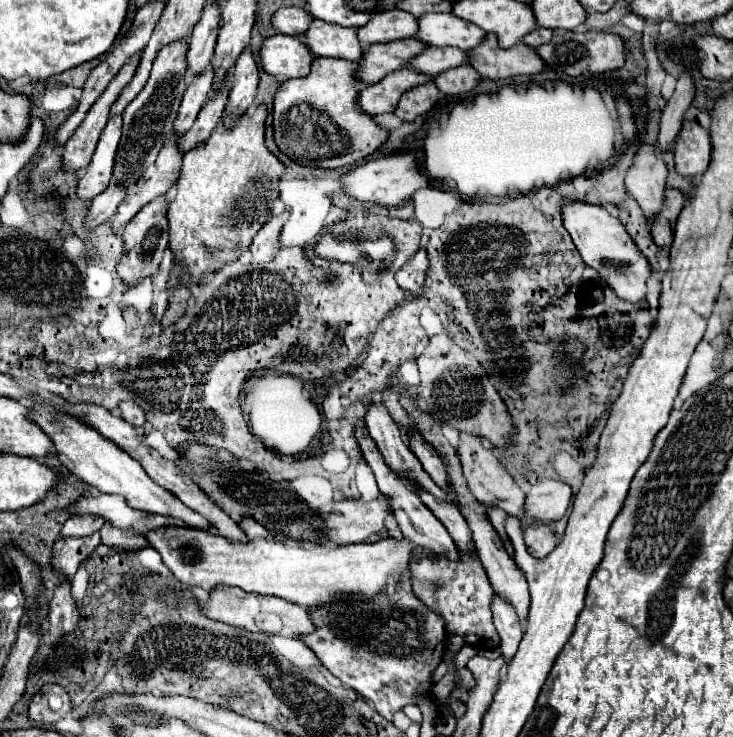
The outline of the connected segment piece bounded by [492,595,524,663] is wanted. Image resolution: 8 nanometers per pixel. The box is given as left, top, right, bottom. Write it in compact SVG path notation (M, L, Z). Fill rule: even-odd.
M498 595L492 601L492 613L494 613L496 631L498 631L500 639L502 639L502 643L500 643L502 657L504 657L506 663L510 663L510 659L518 651L518 645L520 645L520 639L522 639L522 633L524 633L524 627L518 623L518 617L516 617L514 609L504 599L500 599Z

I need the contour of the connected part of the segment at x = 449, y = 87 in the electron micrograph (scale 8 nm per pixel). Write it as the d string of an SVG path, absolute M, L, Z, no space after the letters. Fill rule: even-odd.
M462 65L462 67L454 67L450 71L440 73L434 83L438 85L438 89L446 95L462 95L468 93L472 89L478 87L478 83L482 81L482 77L478 75L478 71L474 71L474 67L470 65Z

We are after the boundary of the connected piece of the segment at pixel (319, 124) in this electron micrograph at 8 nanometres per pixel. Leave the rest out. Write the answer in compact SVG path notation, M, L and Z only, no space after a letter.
M314 59L308 77L288 79L280 85L274 97L274 139L282 153L292 161L306 167L324 167L338 169L348 167L364 157L372 155L378 147L388 141L388 129L380 127L372 115L366 115L358 107L358 63L346 63L346 59Z

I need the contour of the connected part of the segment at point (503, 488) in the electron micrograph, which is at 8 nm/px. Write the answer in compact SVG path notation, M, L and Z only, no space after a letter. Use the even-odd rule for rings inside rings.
M460 435L460 443L458 443L458 455L460 455L460 463L466 475L466 483L472 491L472 495L486 505L494 505L504 509L510 515L516 515L518 519L522 519L522 507L526 507L524 503L524 491L512 481L510 473L506 471L504 463L498 459L498 455L492 449L486 449L482 445L482 441L474 435Z

